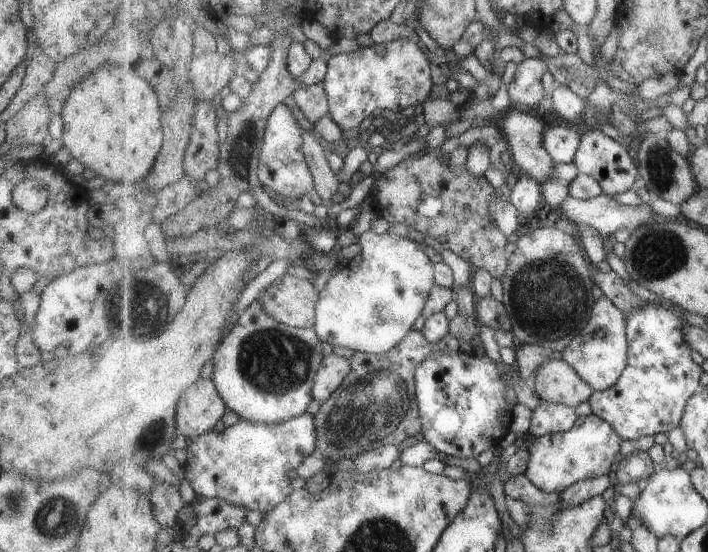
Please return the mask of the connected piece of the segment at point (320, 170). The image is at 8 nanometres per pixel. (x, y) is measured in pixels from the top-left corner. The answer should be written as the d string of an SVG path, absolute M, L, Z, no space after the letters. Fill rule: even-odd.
M303 129L303 140L305 140L303 142L305 158L308 158L309 166L312 167L314 189L323 200L323 204L329 209L332 205L329 203L329 199L333 198L335 192L339 190L339 180L337 180L333 168L329 166L318 139Z

